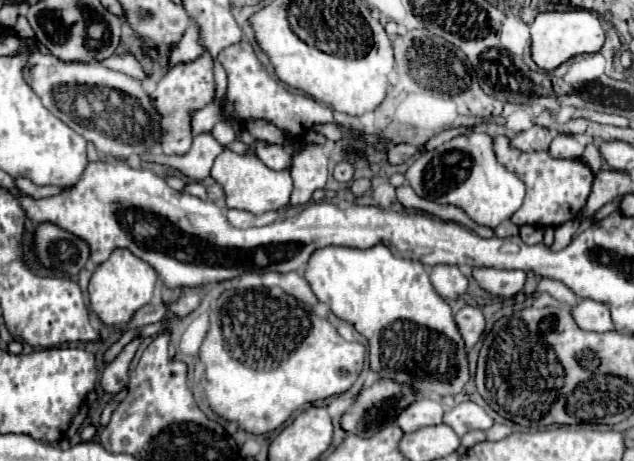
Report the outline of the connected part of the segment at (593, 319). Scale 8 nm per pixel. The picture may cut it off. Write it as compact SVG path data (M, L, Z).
M582 299L574 309L572 315L576 323L586 331L612 331L614 323L610 317L608 305L592 299Z

